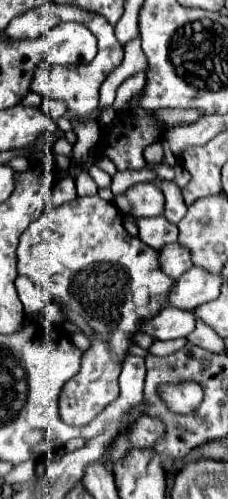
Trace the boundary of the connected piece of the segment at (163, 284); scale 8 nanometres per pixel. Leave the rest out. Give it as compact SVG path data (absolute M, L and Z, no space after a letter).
M99 195L77 197L75 201L67 201L59 207L47 207L45 213L23 231L17 247L17 273L43 287L61 307L61 313L67 315L67 321L81 327L91 341L91 347L83 351L79 373L63 385L59 396L59 413L68 425L89 423L115 400L119 393L117 377L125 357L129 355L129 347L135 345L133 335L141 333L141 323L145 319L155 317L167 307L167 293L175 289L175 279L167 277L163 269L159 269L159 257L155 257L155 253L159 251L143 245L139 237L127 235L121 211Z

